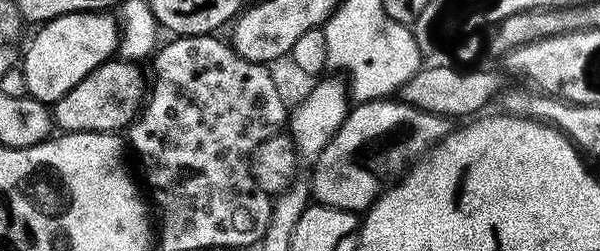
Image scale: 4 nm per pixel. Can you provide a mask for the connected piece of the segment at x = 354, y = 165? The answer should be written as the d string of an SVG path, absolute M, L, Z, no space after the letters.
M381 99L357 104L338 128L327 148L321 152L316 174L310 179L311 196L331 209L367 211L381 195L391 189L413 165L424 160L450 133L450 121L430 111L407 105L402 99Z

